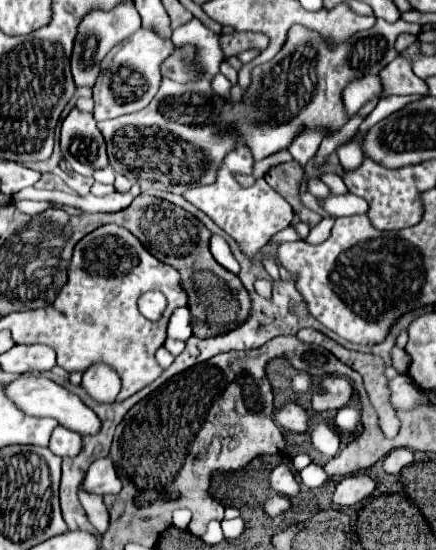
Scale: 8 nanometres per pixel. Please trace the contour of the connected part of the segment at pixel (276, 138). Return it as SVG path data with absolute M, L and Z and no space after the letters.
M191 19L189 23L177 27L171 39L175 45L181 41L197 45L197 57L205 71L203 77L197 83L187 85L163 79L157 95L143 111L101 121L97 127L107 139L109 163L115 173L137 183L141 191L159 185L157 189L183 193L189 187L209 185L215 181L223 155L233 147L229 139L215 137L219 127L235 125L243 133L253 159L263 159L279 149L285 149L305 125L327 125L335 131L349 121L341 103L343 87L353 77L379 73L391 59L397 57L393 49L395 25L403 25L403 19L395 23L377 19L375 27L349 37L335 49L327 49L315 31L295 25L289 31L285 47L271 61L253 69L253 83L245 91L245 101L227 103L211 91L211 81L220 72L220 63L224 59L219 35L209 31L199 19Z

